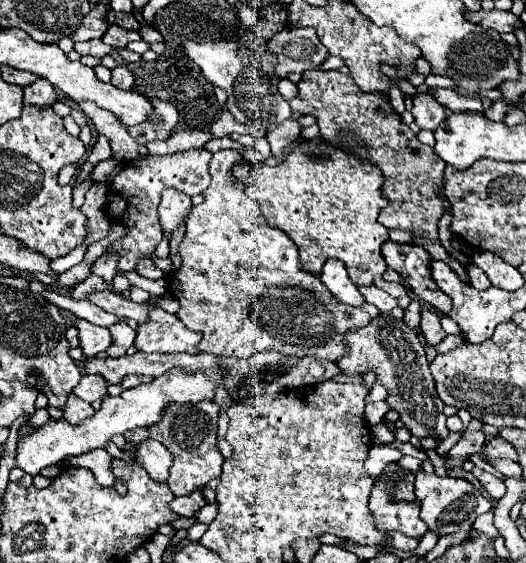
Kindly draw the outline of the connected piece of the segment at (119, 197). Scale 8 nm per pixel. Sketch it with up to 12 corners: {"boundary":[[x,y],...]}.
{"boundary":[[207,149],[149,155],[113,179],[105,207],[129,233],[111,245],[121,271],[163,237],[161,191],[203,193]]}

